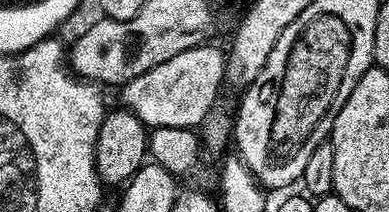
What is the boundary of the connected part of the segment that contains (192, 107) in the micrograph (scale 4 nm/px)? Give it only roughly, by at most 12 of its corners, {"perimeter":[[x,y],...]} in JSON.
{"perimeter":[[192,46],[120,87],[146,126],[197,128],[226,55]]}

